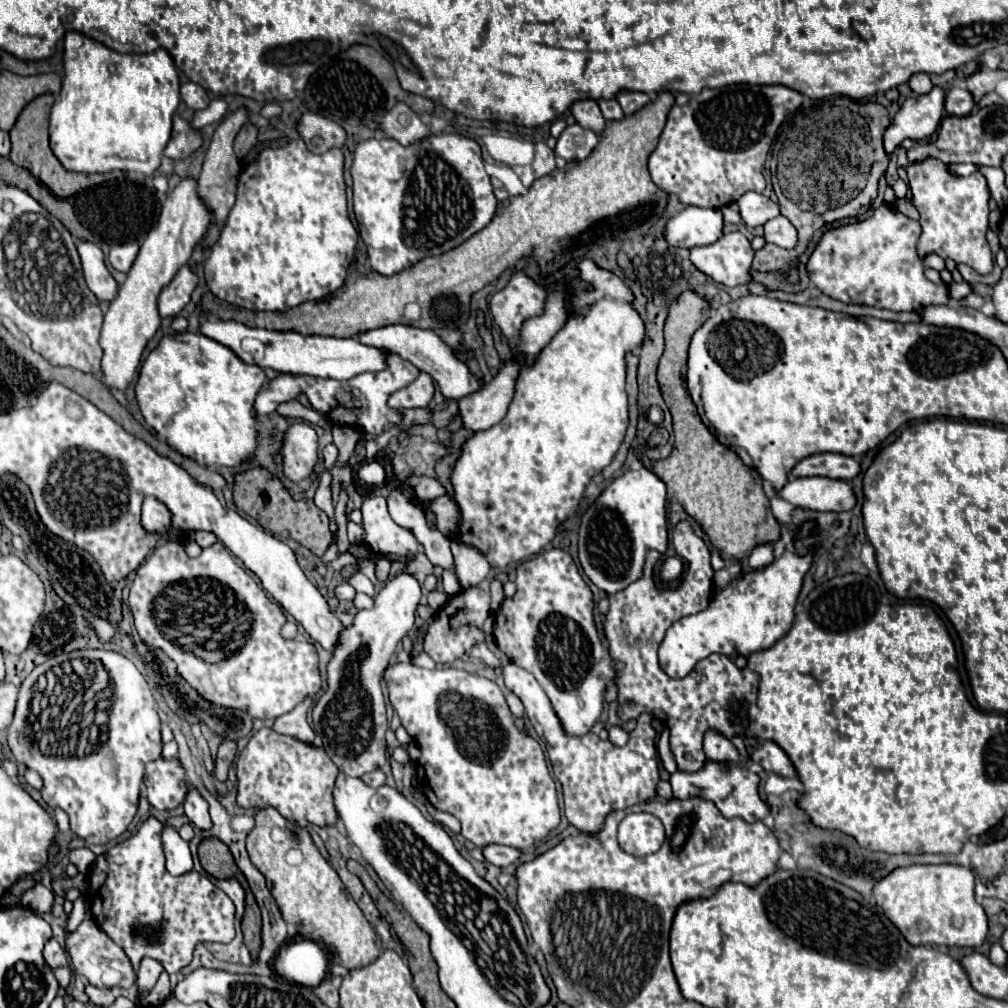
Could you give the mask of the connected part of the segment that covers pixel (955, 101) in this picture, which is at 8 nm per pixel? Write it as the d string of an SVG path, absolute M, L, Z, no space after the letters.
M962 86L948 88L946 102L944 102L946 114L966 116L966 114L970 114L972 108L974 108L974 100L972 100L972 94L966 88L962 88Z

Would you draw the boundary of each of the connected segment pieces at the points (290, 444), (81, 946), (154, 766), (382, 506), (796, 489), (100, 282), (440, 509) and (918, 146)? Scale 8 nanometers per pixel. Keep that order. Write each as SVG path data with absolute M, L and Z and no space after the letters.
M294 424L284 440L284 474L290 480L302 480L318 462L318 436L308 424Z
M84 920L74 932L66 932L66 948L70 952L76 974L84 976L92 986L130 988L136 982L136 974L132 970L128 956L124 954L124 950L120 946L116 946L112 942L112 938L108 938L108 934L104 934L100 930L100 926L96 926L94 920Z
M160 758L146 764L144 790L148 802L156 810L174 810L178 808L186 794L188 782L186 772L178 758Z
M380 496L380 504L362 504L366 544L378 554L412 556L418 552L420 542L408 530L398 526L386 508L386 500Z
M792 478L778 496L798 508L810 508L818 512L844 512L856 506L856 494L852 486L844 480L832 478Z
M76 242L76 246L82 258L82 270L88 288L96 294L98 300L112 302L118 294L118 284L104 264L102 250L92 242Z
M444 494L440 498L434 498L428 502L428 508L424 508L436 516L436 528L448 536L456 526L460 526L460 510L456 510L456 502L452 502L450 494Z
M915 143L913 147L907 151L907 158L910 163L923 161L928 156L928 145L924 143Z

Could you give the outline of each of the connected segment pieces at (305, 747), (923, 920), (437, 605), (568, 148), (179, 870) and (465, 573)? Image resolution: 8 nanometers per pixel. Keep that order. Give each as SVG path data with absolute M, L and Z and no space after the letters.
M262 728L250 738L248 746L240 752L240 756L236 760L236 774L238 774L238 798L236 800L244 808L266 808L266 806L272 806L286 820L310 822L314 826L328 828L328 826L334 826L338 822L338 812L334 808L334 796L332 796L334 780L336 780L338 772L340 770L328 758L324 748L300 742L294 736L278 734L272 728Z
M904 866L876 882L874 898L912 946L942 944L976 948L988 934L984 908L974 900L974 874L964 866Z
M434 590L434 592L428 594L428 606L430 606L434 612L438 612L442 606L448 604L450 598L452 598L452 596L448 596L444 590Z
M572 124L560 134L556 144L556 154L568 162L584 160L594 150L596 144L598 144L598 136L592 130L586 130L580 124Z
M164 826L162 844L164 844L164 856L166 856L166 870L172 876L180 876L180 874L192 872L194 864L192 864L190 848L188 848L188 842L184 842L178 836L178 830L174 830L170 826Z
M452 542L452 554L456 564L458 580L464 588L478 586L490 570L488 560L474 546L464 546L464 542Z

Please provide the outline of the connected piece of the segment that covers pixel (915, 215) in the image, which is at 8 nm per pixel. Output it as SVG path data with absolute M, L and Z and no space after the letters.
M908 198L897 199L894 204L894 207L898 212L903 213L911 219L919 220L920 218L918 211L912 204L911 200Z

